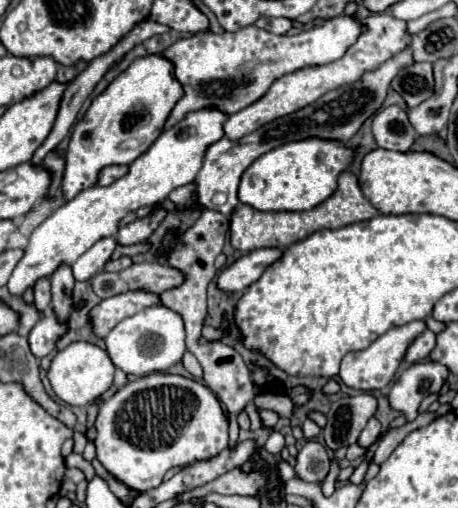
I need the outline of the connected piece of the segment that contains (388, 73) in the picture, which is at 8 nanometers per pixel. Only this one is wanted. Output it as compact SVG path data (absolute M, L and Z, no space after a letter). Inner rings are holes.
M405 50L405 52L401 52L401 56L397 56L397 60L387 60L385 64L381 64L381 68L377 68L377 72L367 72L365 76L361 76L361 80L357 80L357 84L351 84L345 88L335 88L333 92L327 92L325 96L321 96L321 100L305 106L299 112L277 118L277 120L261 126L259 130L255 130L249 136L243 136L239 140L221 138L217 144L211 144L209 152L205 154L205 160L203 160L203 168L195 178L195 190L197 190L195 206L207 208L207 210L217 210L217 212L223 212L225 216L229 216L233 212L233 208L239 204L237 188L239 188L241 174L247 170L247 166L251 166L265 152L269 152L289 140L303 140L305 136L321 136L321 138L329 138L329 140L349 142L351 136L361 128L361 124L381 108L393 76L397 76L397 72L409 64L413 64L411 50ZM215 194L223 194L225 202L217 204Z

